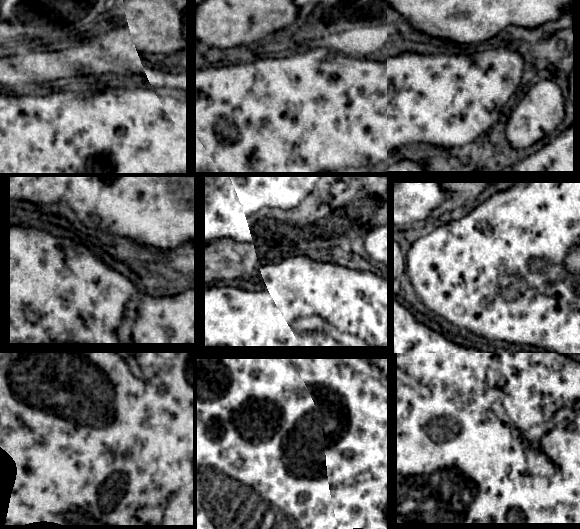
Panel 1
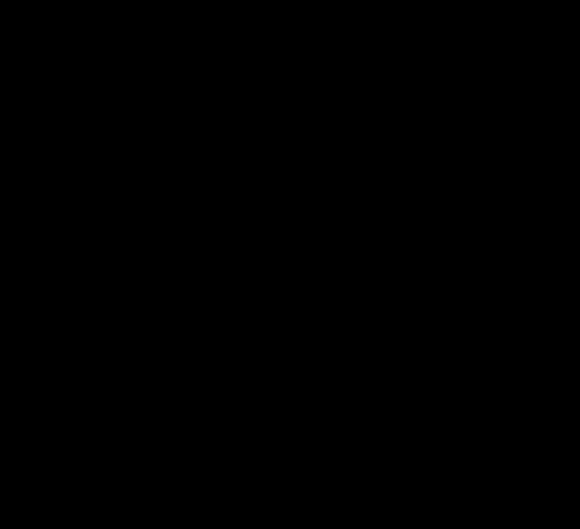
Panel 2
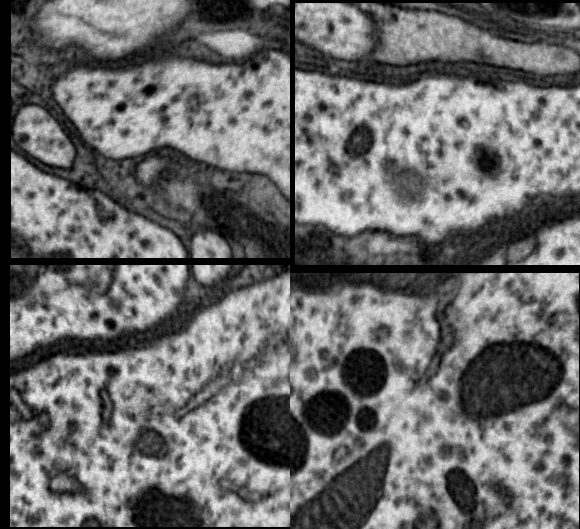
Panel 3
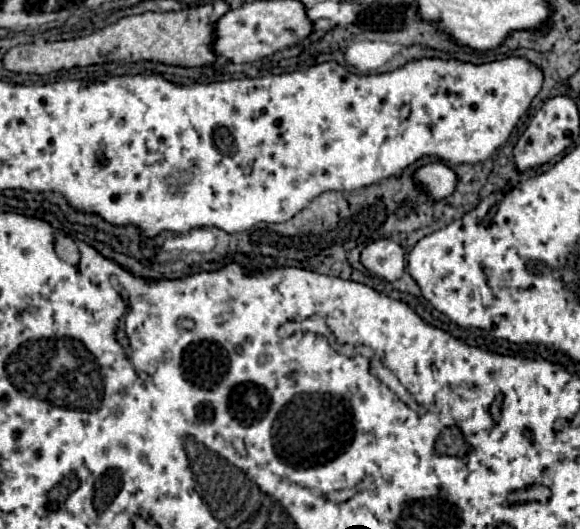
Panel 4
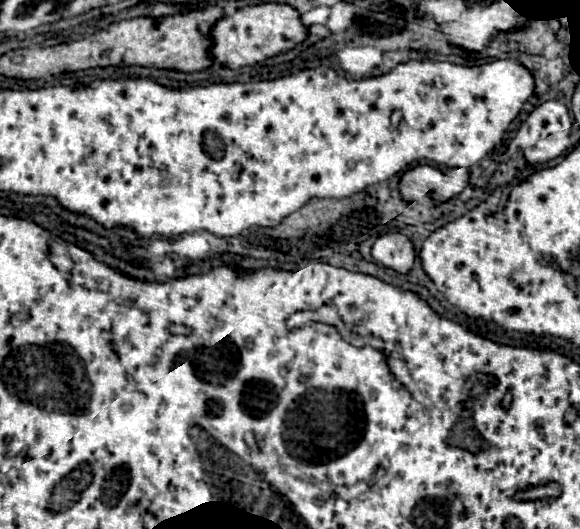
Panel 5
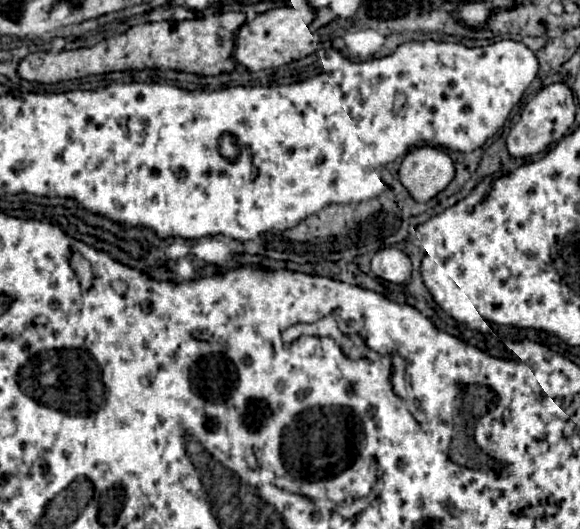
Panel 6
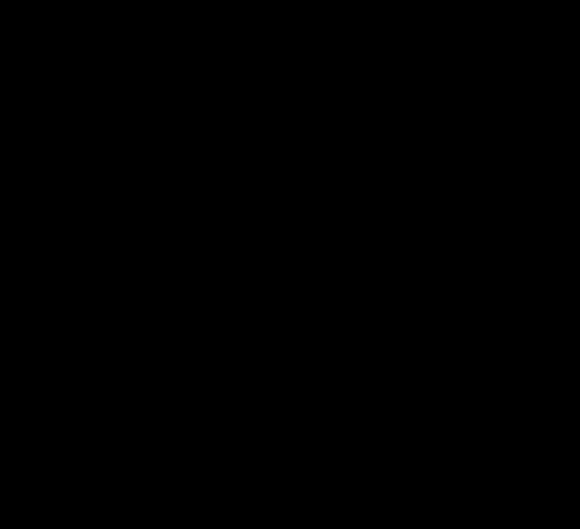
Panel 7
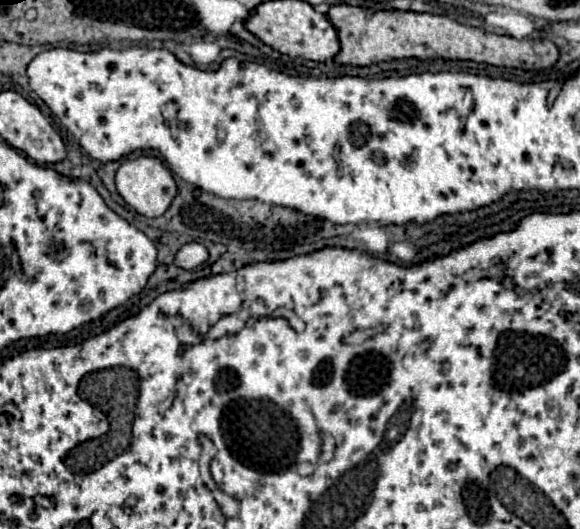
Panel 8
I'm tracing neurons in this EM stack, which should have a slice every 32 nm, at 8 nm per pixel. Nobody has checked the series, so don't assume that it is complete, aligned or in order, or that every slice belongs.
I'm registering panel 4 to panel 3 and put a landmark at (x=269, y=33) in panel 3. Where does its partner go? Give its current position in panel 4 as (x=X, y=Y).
(x=329, y=47)

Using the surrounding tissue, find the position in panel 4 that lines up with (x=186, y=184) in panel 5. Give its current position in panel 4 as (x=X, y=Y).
(x=196, y=178)

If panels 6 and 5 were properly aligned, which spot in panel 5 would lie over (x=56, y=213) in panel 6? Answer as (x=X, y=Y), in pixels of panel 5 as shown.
(x=39, y=209)

